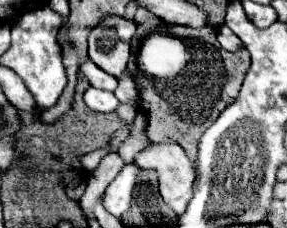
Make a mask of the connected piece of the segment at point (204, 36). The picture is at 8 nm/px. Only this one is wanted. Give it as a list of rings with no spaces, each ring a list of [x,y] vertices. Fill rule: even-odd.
[[[141,22],[137,24],[137,34],[131,40],[131,58],[129,58],[129,74],[135,74],[139,78],[139,84],[143,86],[143,102],[149,112],[149,126],[147,136],[151,142],[159,142],[163,138],[171,138],[179,142],[187,156],[191,160],[197,158],[197,142],[201,134],[219,118],[219,114],[239,96],[239,90],[243,86],[245,74],[251,66],[251,56],[245,48],[239,52],[227,52],[219,46],[215,38],[215,28],[191,28],[191,26],[173,26],[173,24],[155,24],[155,22]],[[161,32],[171,34],[175,38],[185,40],[191,60],[187,62],[185,70],[177,78],[151,78],[147,74],[139,74],[137,66],[137,52],[145,36]]]

